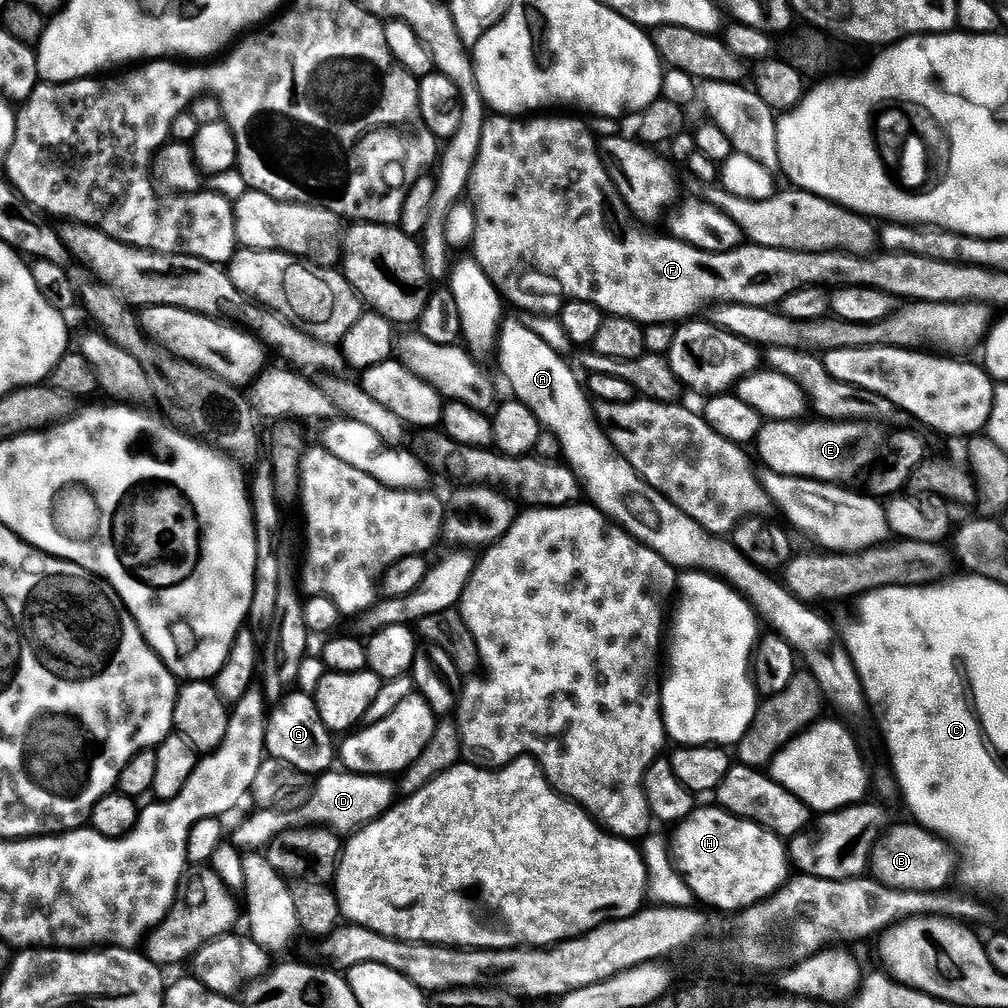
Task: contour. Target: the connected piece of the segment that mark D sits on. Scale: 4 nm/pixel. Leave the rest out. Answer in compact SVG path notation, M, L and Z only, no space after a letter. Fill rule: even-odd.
M329 770L323 773L309 789L307 800L296 809L259 809L230 832L230 842L244 852L254 852L264 847L280 833L294 828L321 827L337 834L360 831L374 819L372 803L376 792L372 789L373 777L360 776L357 772Z

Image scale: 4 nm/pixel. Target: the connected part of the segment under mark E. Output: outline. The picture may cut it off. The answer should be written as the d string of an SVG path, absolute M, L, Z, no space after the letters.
M811 418L805 424L796 420L774 420L761 427L760 435L754 441L754 448L760 451L764 464L769 473L777 476L797 476L799 479L816 480L818 483L830 485L847 485L847 480L855 476L863 477L877 463L882 449L886 444L883 423L872 418L827 420L825 418Z

